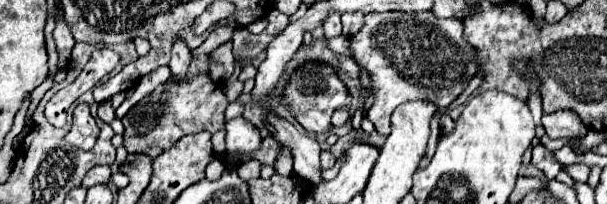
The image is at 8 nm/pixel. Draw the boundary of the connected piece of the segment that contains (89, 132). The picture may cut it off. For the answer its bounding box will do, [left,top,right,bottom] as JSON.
[64,103,98,151]

